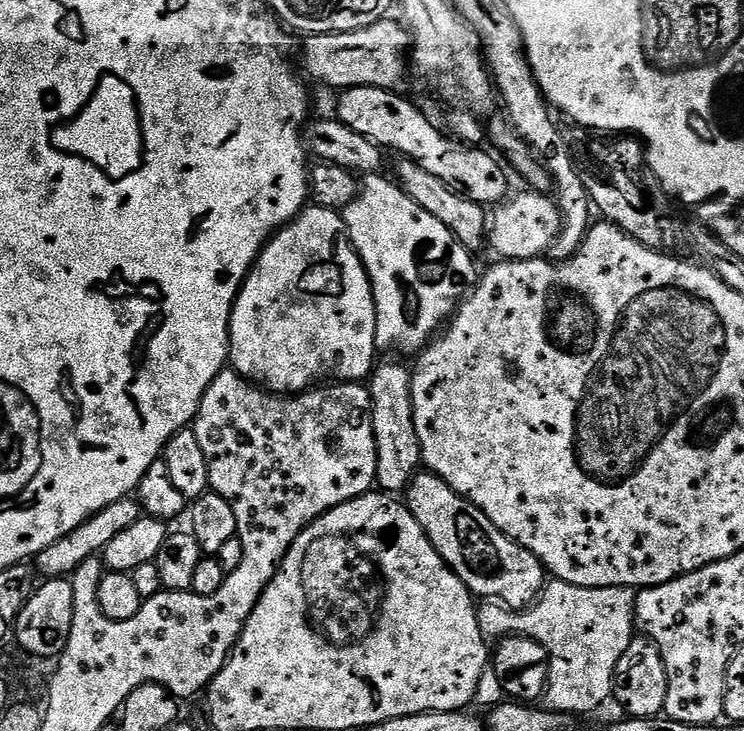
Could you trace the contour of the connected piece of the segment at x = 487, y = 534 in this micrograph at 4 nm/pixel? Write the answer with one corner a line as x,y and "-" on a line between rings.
427,470
417,471
406,489
406,503
418,526
422,526
422,530
430,538
434,550
438,550
452,572
458,574
458,578
468,587
473,597
499,602
509,610
523,610
539,600
546,583
546,569
540,559
506,534
502,534
502,530
498,530
498,526
494,526
494,522
490,522
490,518
486,518
486,514
482,514
478,506
474,506
465,496
459,496
442,477

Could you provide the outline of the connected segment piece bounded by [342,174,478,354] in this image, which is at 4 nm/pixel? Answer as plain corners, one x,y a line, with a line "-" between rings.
384,174
365,175
355,198
342,209
342,215
348,238
364,263
364,269
372,283
377,349
389,348
392,351
389,353
392,354
416,354
445,327
460,301
476,287
478,271
476,272
476,264
472,261
473,253
456,240
456,235
442,226
442,222
438,222
434,214
422,210
422,206
418,206
418,202
414,202
399,183
391,182

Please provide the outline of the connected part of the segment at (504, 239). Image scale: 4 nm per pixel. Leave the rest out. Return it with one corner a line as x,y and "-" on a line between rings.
523,190
515,196
509,195
495,205
490,212
490,223
486,228
486,240
505,260
535,260
547,253
560,233
561,212
551,195
535,190

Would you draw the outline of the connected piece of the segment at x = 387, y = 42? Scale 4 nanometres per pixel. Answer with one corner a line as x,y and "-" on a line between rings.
385,18
362,30
349,32
318,32
308,34
304,40
304,72
309,81
317,80
328,88
343,90
358,86
399,89
404,80
406,53
410,37
403,23

